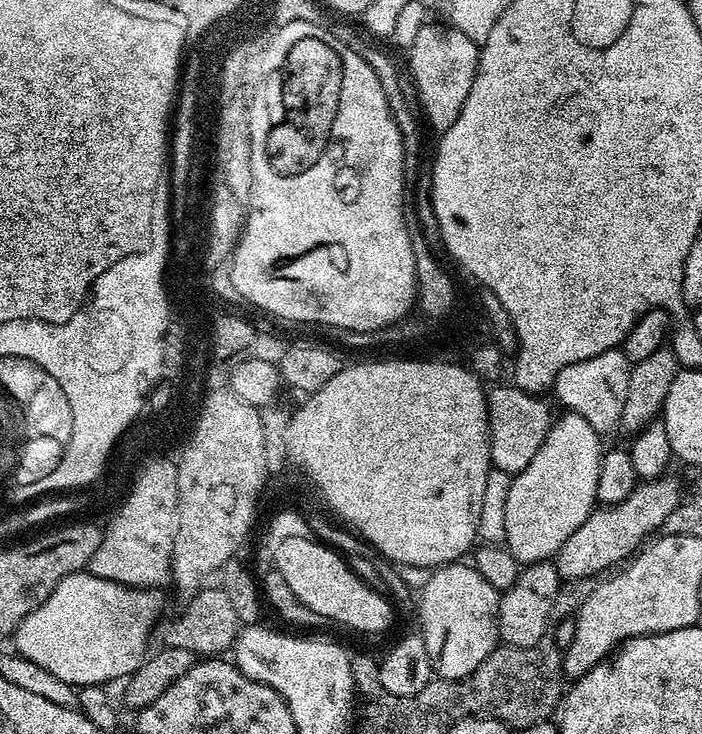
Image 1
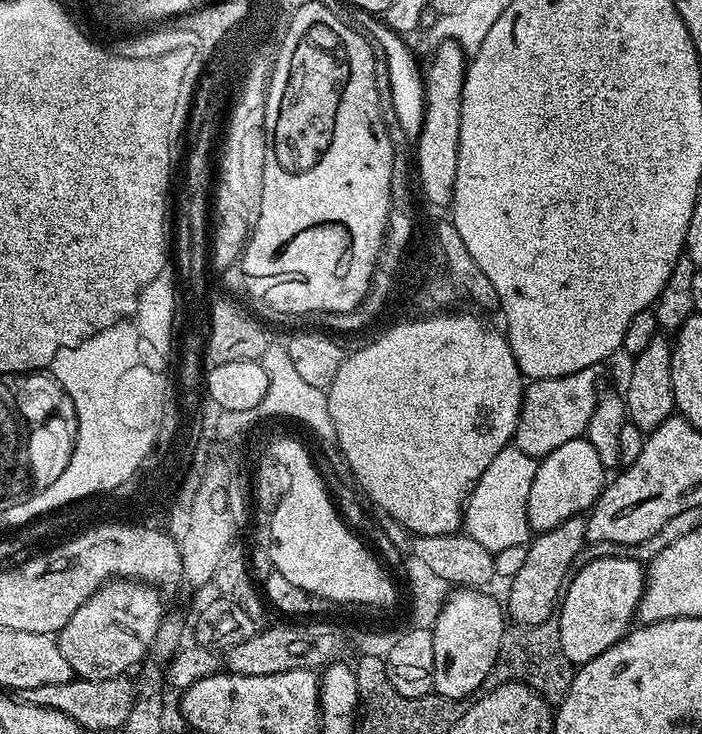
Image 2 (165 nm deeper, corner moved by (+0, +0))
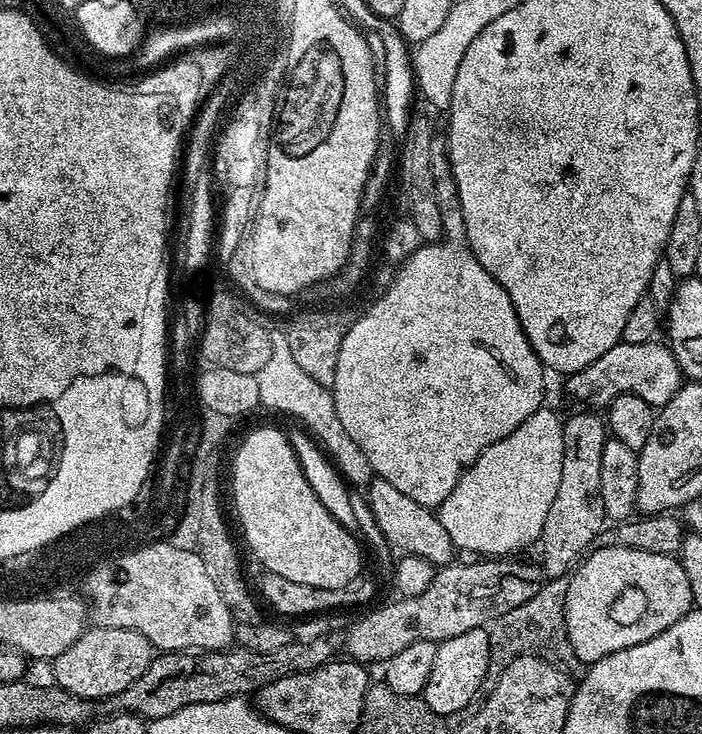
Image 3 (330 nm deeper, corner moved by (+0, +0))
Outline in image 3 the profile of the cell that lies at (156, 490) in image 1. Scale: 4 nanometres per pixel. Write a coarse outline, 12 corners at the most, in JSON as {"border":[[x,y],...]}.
{"border":[[89,627],[50,662],[55,687],[103,702],[150,666],[134,630]]}

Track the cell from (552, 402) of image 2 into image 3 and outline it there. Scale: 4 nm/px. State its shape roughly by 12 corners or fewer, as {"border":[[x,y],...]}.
{"border":[[667,343],[615,344],[575,369],[592,410],[631,392],[659,410],[682,383]]}

